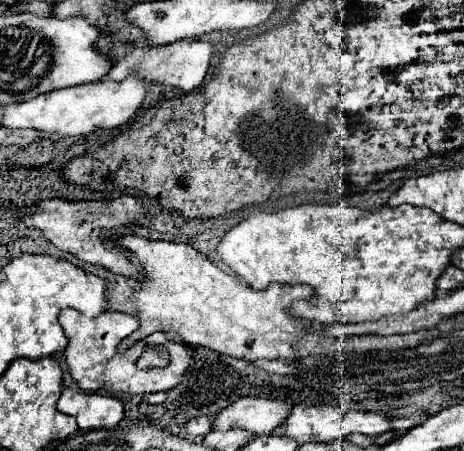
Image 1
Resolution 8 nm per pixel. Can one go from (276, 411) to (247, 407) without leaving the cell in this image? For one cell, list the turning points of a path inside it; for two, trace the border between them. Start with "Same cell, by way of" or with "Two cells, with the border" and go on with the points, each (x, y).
Same cell, by way of (262, 409)

